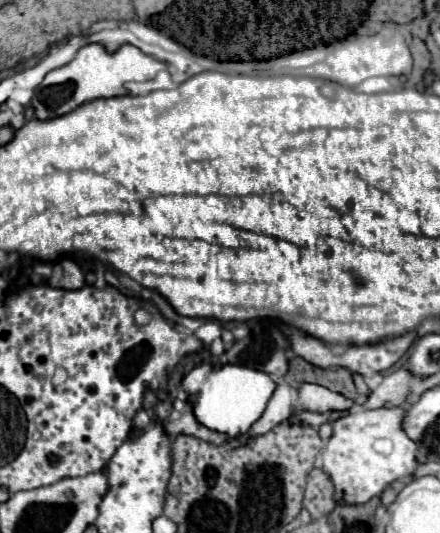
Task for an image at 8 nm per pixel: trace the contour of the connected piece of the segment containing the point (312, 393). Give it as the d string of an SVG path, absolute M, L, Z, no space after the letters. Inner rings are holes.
M299 383L297 387L297 401L293 405L291 417L295 419L301 411L313 411L313 413L329 413L329 411L349 411L355 405L353 399L343 397L341 393L335 393L323 385L315 383Z

